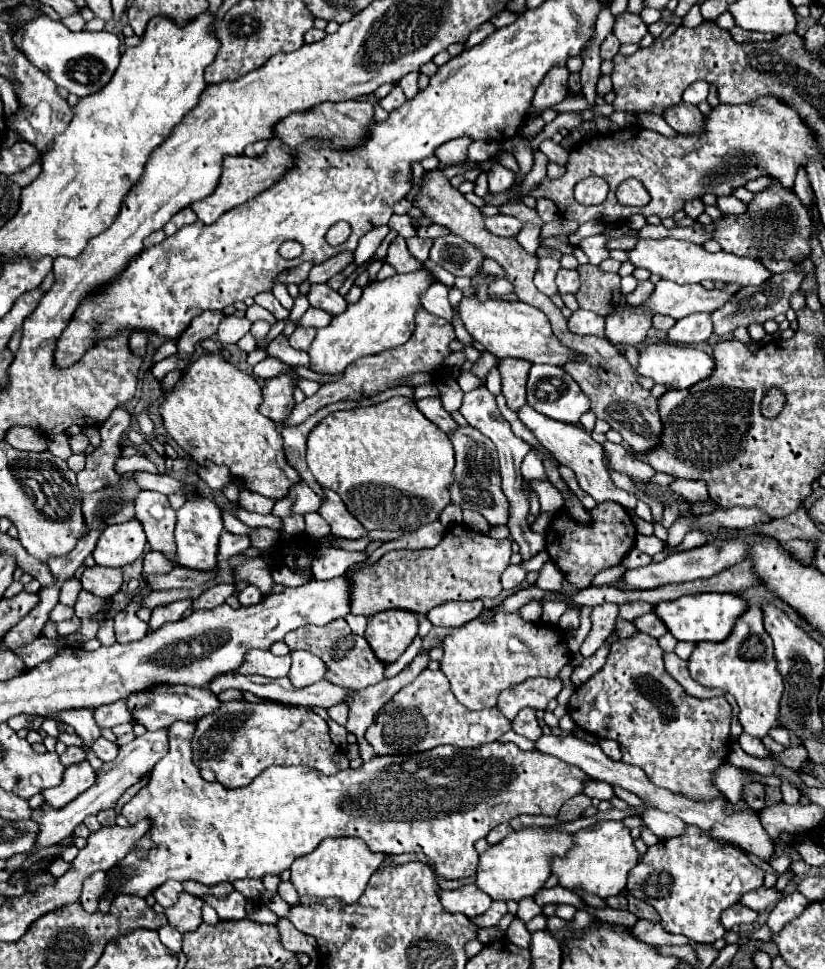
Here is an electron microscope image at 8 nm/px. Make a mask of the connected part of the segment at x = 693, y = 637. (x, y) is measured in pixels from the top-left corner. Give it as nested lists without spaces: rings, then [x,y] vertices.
[[[701,593],[679,597],[677,601],[663,601],[653,607],[657,617],[667,625],[677,641],[723,641],[729,637],[737,617],[747,609],[747,601],[731,593]]]

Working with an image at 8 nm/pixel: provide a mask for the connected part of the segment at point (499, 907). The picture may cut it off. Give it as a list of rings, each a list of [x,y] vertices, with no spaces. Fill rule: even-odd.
[[[493,901],[491,907],[481,915],[481,917],[471,917],[471,921],[477,925],[477,927],[493,927],[499,923],[499,919],[507,913],[507,905],[505,901]]]

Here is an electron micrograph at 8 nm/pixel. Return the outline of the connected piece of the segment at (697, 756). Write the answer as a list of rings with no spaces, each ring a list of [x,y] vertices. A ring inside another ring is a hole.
[[[637,633],[633,637],[615,641],[605,665],[573,691],[567,711],[577,727],[597,737],[617,741],[623,753],[621,761],[641,767],[655,787],[669,789],[693,801],[711,801],[719,795],[709,779],[711,773],[725,761],[729,751],[731,705],[725,701],[725,697],[697,699],[687,695],[685,689],[665,671],[663,649],[659,647],[657,639]]]

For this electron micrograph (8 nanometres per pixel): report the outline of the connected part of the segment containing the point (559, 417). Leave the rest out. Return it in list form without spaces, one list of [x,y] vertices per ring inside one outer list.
[[[533,365],[529,371],[529,381],[527,381],[527,403],[541,415],[551,417],[555,421],[563,423],[579,423],[579,417],[589,411],[589,399],[585,393],[579,389],[575,379],[565,373],[561,367],[553,365]]]

